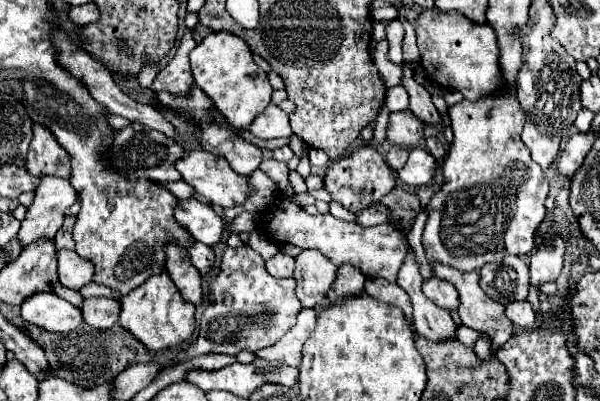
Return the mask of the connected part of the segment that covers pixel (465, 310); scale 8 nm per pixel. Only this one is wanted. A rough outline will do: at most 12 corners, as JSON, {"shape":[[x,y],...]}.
{"shape":[[433,265],[455,285],[463,325],[495,345],[513,335],[505,307],[479,287],[479,273]]}

